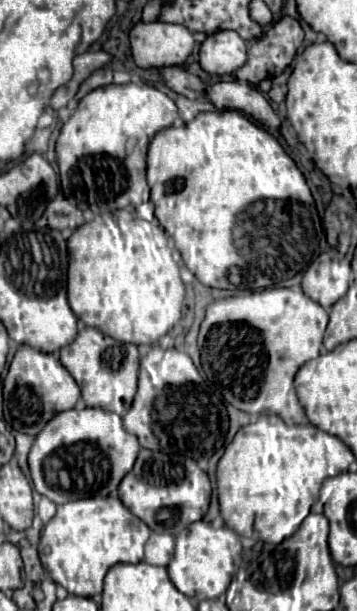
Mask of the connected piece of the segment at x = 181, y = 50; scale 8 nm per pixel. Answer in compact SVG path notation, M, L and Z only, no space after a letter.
M138 22L130 32L130 44L136 66L148 70L182 66L194 48L194 38L186 26Z

